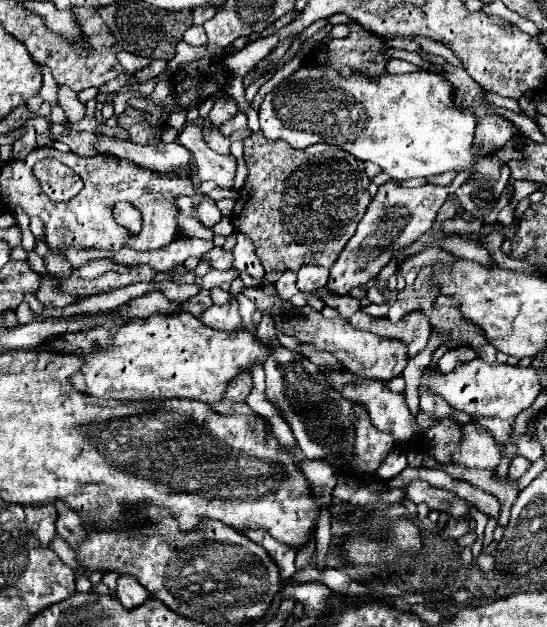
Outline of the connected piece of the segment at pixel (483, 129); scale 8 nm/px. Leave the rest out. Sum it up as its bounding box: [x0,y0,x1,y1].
[474,116,518,156]

